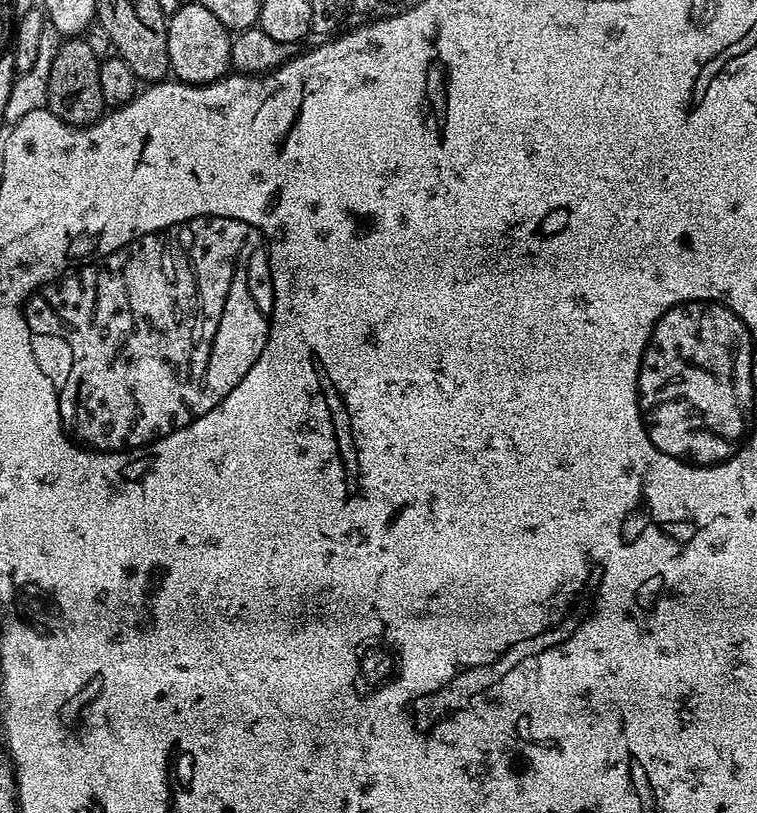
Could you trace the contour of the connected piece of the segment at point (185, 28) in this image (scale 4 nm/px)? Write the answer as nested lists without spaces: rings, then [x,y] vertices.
[[[198,2],[181,3],[174,15],[167,17],[170,72],[184,84],[209,84],[229,75],[232,68],[232,36],[228,28]]]

